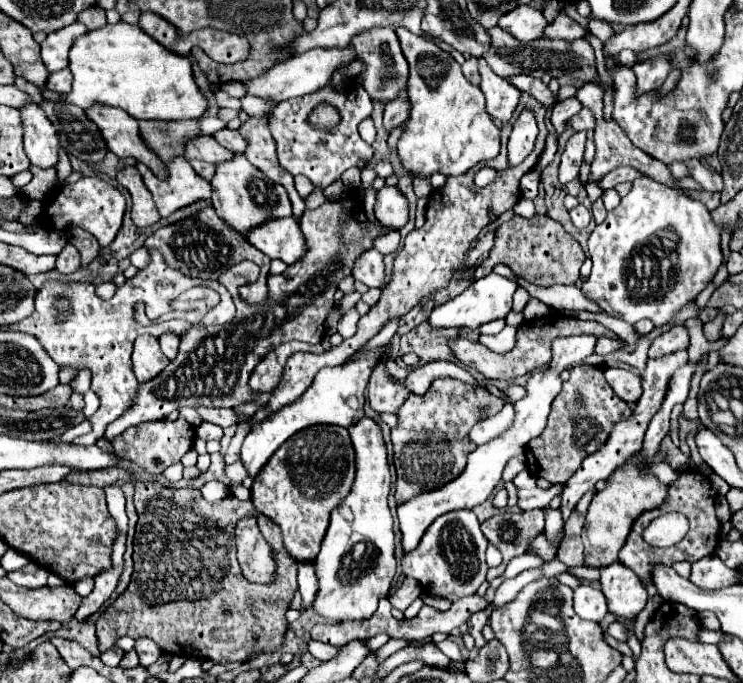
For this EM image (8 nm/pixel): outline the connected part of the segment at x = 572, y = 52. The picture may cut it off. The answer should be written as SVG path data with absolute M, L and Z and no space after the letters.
M499 26L487 30L487 34L491 36L491 48L487 50L487 54L483 58L491 66L491 70L497 72L501 78L511 78L517 74L529 74L529 76L541 78L545 72L545 74L551 74L553 78L567 74L579 82L595 80L595 72L597 72L595 70L595 52L585 38L573 40L573 42L549 40L549 38L541 38L541 40L533 40L533 42L517 42L513 38L513 34L501 30Z

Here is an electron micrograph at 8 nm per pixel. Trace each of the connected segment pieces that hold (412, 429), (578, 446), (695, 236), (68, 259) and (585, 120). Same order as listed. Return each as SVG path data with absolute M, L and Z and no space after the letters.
M453 378L433 380L423 396L409 394L397 412L397 426L391 428L395 450L393 462L397 468L397 504L411 500L421 490L433 490L457 478L465 468L467 456L475 450L475 444L469 442L469 430L481 416L495 416L501 408L501 398L475 384L465 384Z
M589 364L573 366L569 380L563 382L563 390L551 404L547 428L527 446L529 472L553 484L565 484L577 472L581 462L589 454L595 454L605 444L613 426L629 416L631 408L605 382L603 370L599 366Z
M637 178L633 180L631 192L621 198L621 204L607 212L603 224L595 226L589 238L589 256L593 260L593 270L581 290L591 302L599 304L609 316L625 322L649 318L657 326L665 326L675 312L695 300L717 274L723 262L721 230L717 230L711 212L699 200L691 200L683 192L665 188L651 178Z
M67 244L59 256L57 256L57 264L55 264L59 274L73 274L75 270L79 270L79 252L73 244Z
M583 108L577 116L573 116L569 120L569 126L573 126L573 130L585 130L585 132L593 132L595 130L595 118L593 112L589 108Z

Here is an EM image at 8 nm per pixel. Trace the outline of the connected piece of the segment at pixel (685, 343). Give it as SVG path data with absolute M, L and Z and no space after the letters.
M675 326L669 332L661 334L657 340L653 340L649 348L649 358L661 358L665 354L677 352L677 350L687 350L689 348L689 334L687 328Z

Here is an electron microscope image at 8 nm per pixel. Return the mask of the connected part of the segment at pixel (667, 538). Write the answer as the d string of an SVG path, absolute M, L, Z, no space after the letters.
M669 512L669 514L661 514L659 518L655 518L645 528L643 536L649 546L667 548L667 546L675 546L677 542L681 542L687 530L689 530L687 518L681 512Z

